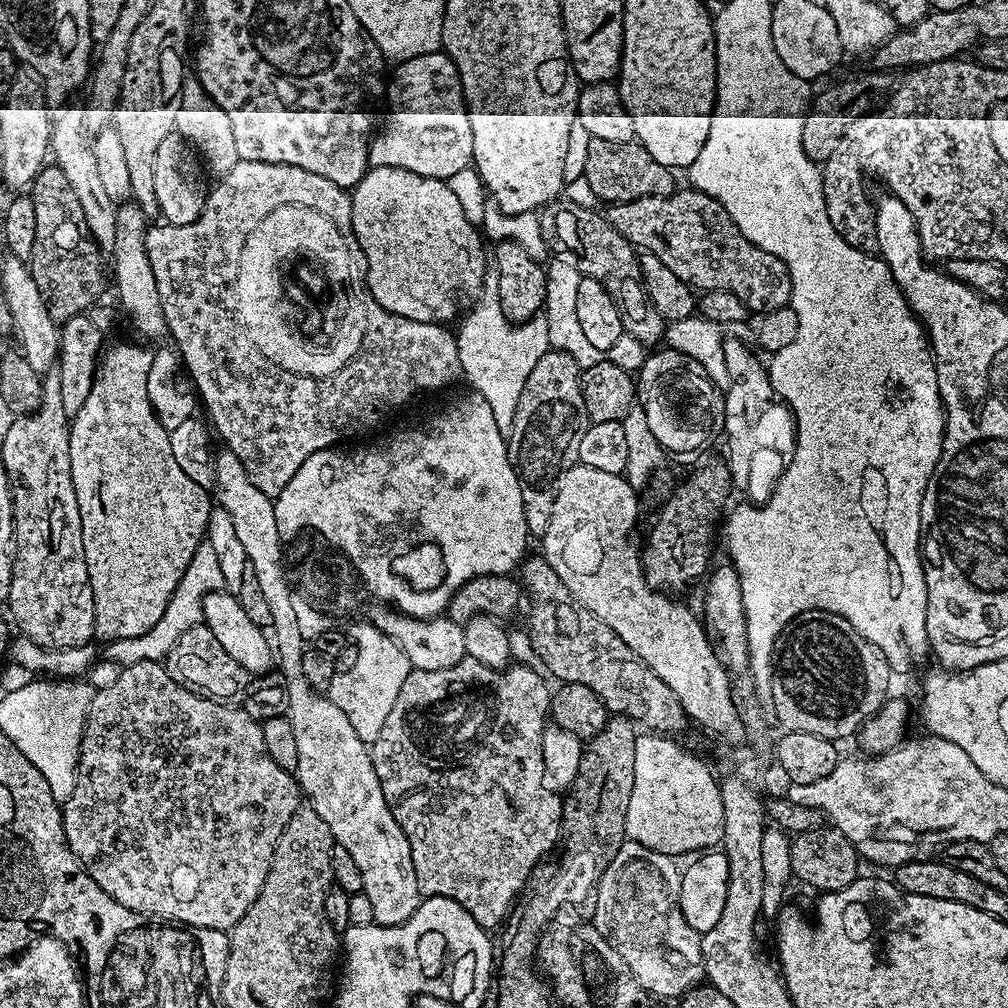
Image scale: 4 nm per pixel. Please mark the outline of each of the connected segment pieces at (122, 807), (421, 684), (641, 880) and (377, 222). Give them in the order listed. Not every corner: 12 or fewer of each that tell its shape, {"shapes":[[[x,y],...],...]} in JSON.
{"shapes":[[[155,660],[93,695],[68,849],[228,932],[302,806],[261,721]],[[412,668],[374,774],[425,897],[503,925],[560,842],[552,690]],[[624,843],[594,889],[599,932],[642,988],[705,979],[673,857]],[[369,167],[351,189],[366,288],[430,324],[486,287],[448,181]]]}

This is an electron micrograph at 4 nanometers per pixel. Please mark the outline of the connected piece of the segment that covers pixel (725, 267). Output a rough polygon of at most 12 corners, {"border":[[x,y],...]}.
{"border":[[705,192],[618,204],[610,221],[700,290],[763,314],[789,268]]}

